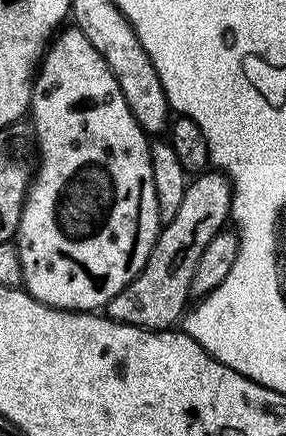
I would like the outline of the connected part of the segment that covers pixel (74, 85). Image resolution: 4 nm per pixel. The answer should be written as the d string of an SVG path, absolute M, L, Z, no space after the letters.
M74 28L60 29L54 35L53 41L48 45L37 67L31 87L29 125L33 131L34 145L37 147L37 165L33 170L31 187L27 190L27 199L23 201L17 235L23 273L22 289L32 294L38 302L43 302L58 310L98 311L106 307L107 302L113 300L113 296L117 296L117 292L124 290L139 275L161 229L157 196L153 188L153 168L148 135L144 134L143 129L137 124L133 112L129 112L129 104L125 104L125 96L121 96L121 88L109 64L105 64L101 52L97 52L97 48L93 48L93 44L85 40L82 32Z

